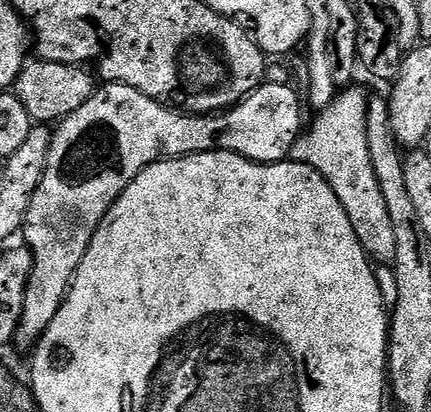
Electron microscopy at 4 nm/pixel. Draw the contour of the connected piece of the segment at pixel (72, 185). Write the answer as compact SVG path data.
M107 82L94 92L89 102L81 106L81 110L58 121L49 146L45 174L41 178L37 194L33 194L33 202L29 202L27 222L21 233L22 239L27 239L24 241L26 247L31 250L35 265L29 274L25 290L25 310L21 310L18 343L34 345L49 326L49 322L53 322L57 310L61 310L61 302L67 297L71 279L89 250L93 234L98 230L113 202L117 202L125 186L129 186L129 182L133 182L133 178L137 178L141 170L159 160L170 160L173 156L192 156L202 152L232 152L244 156L247 160L256 160L259 164L277 164L280 160L288 159L304 127L299 96L291 87L290 83L264 82L229 109L214 114L192 114L168 106L164 101L149 98L144 92L139 92L128 84Z

